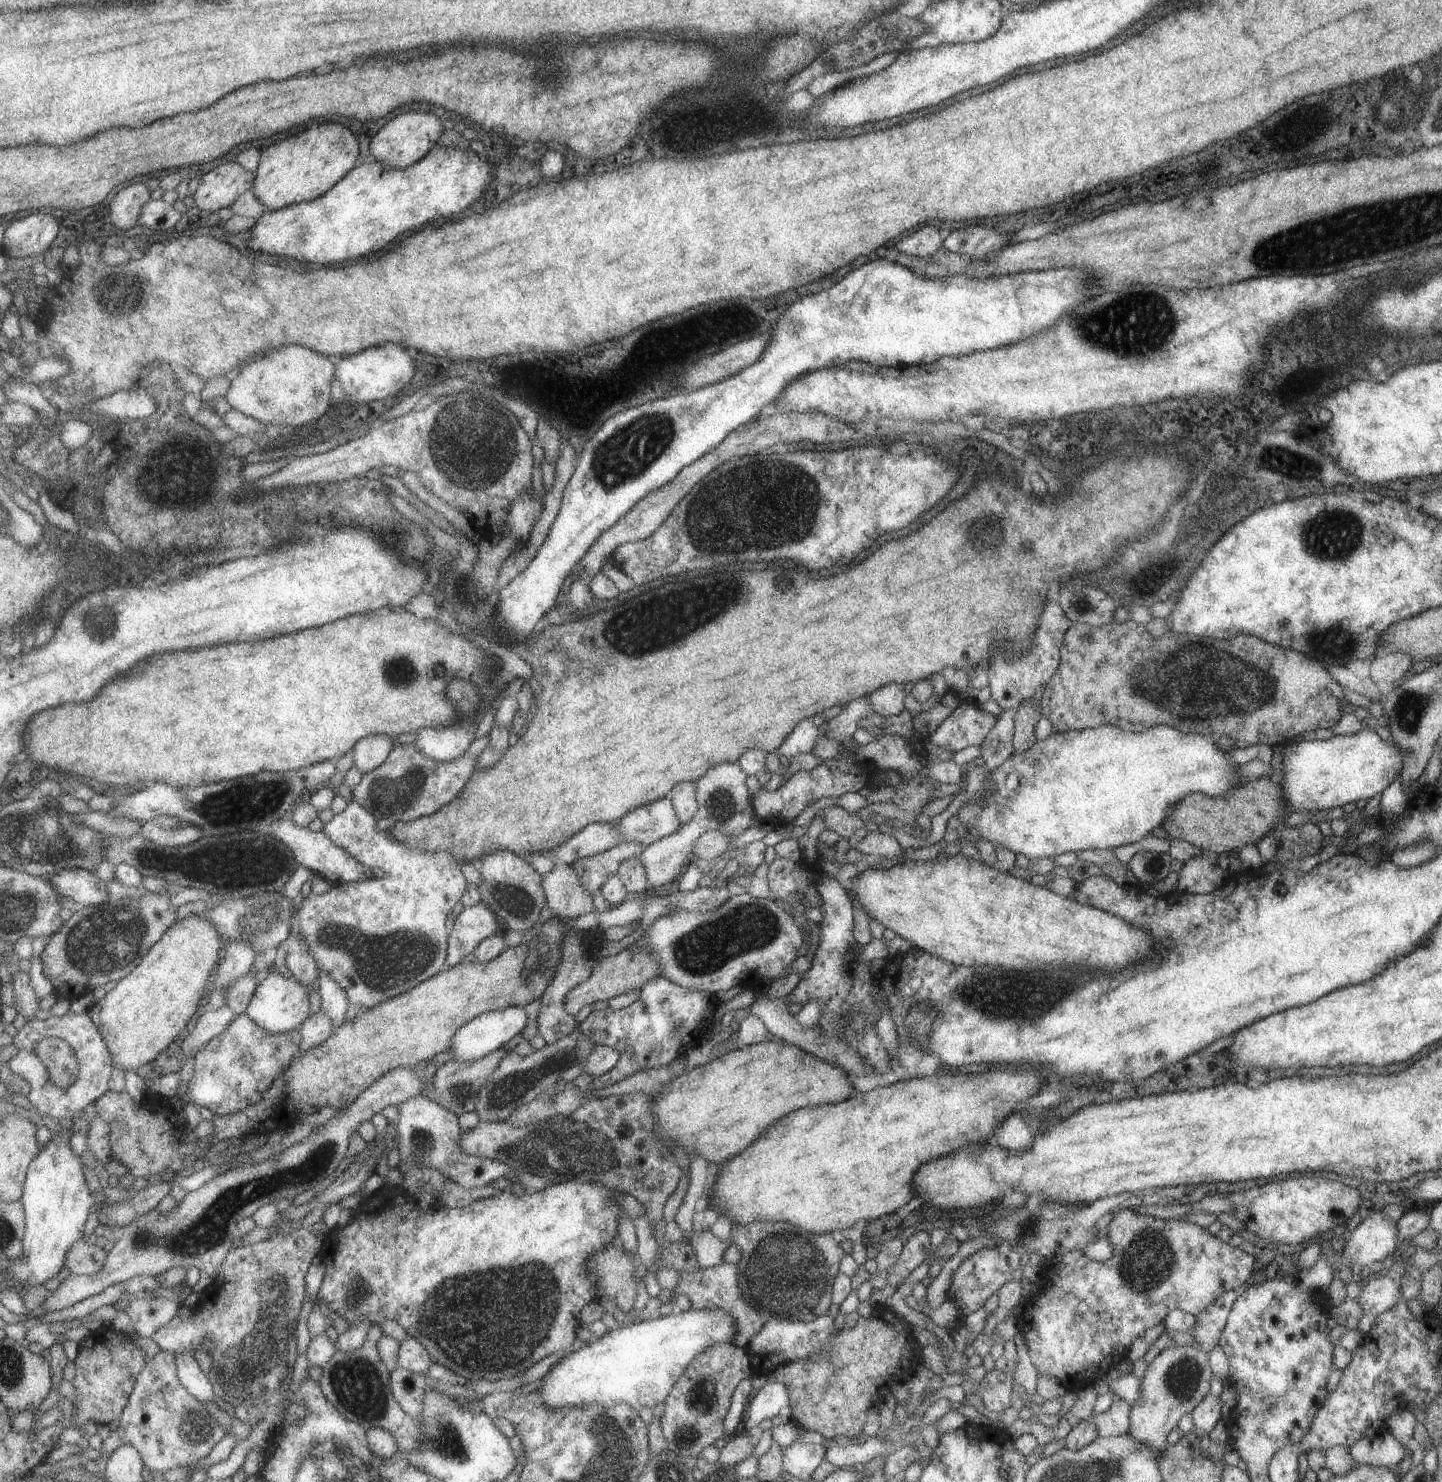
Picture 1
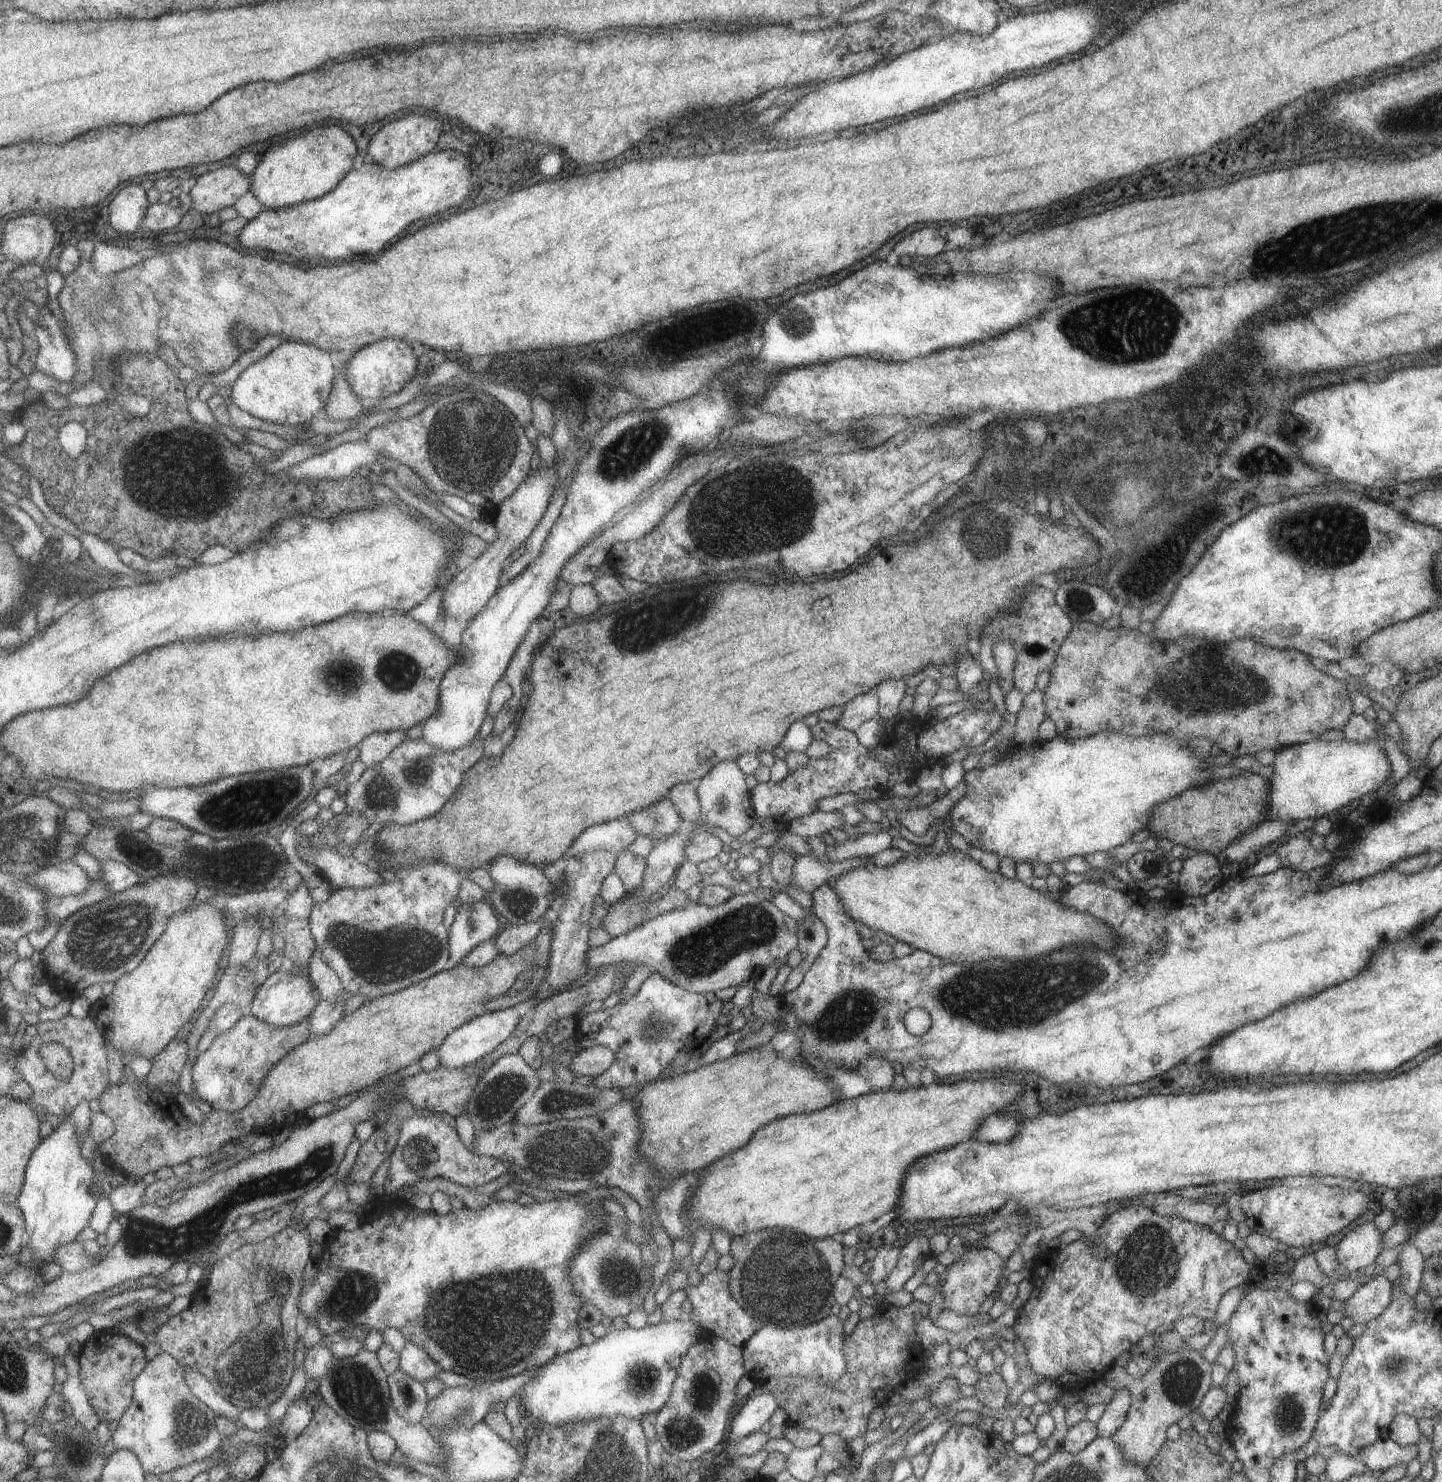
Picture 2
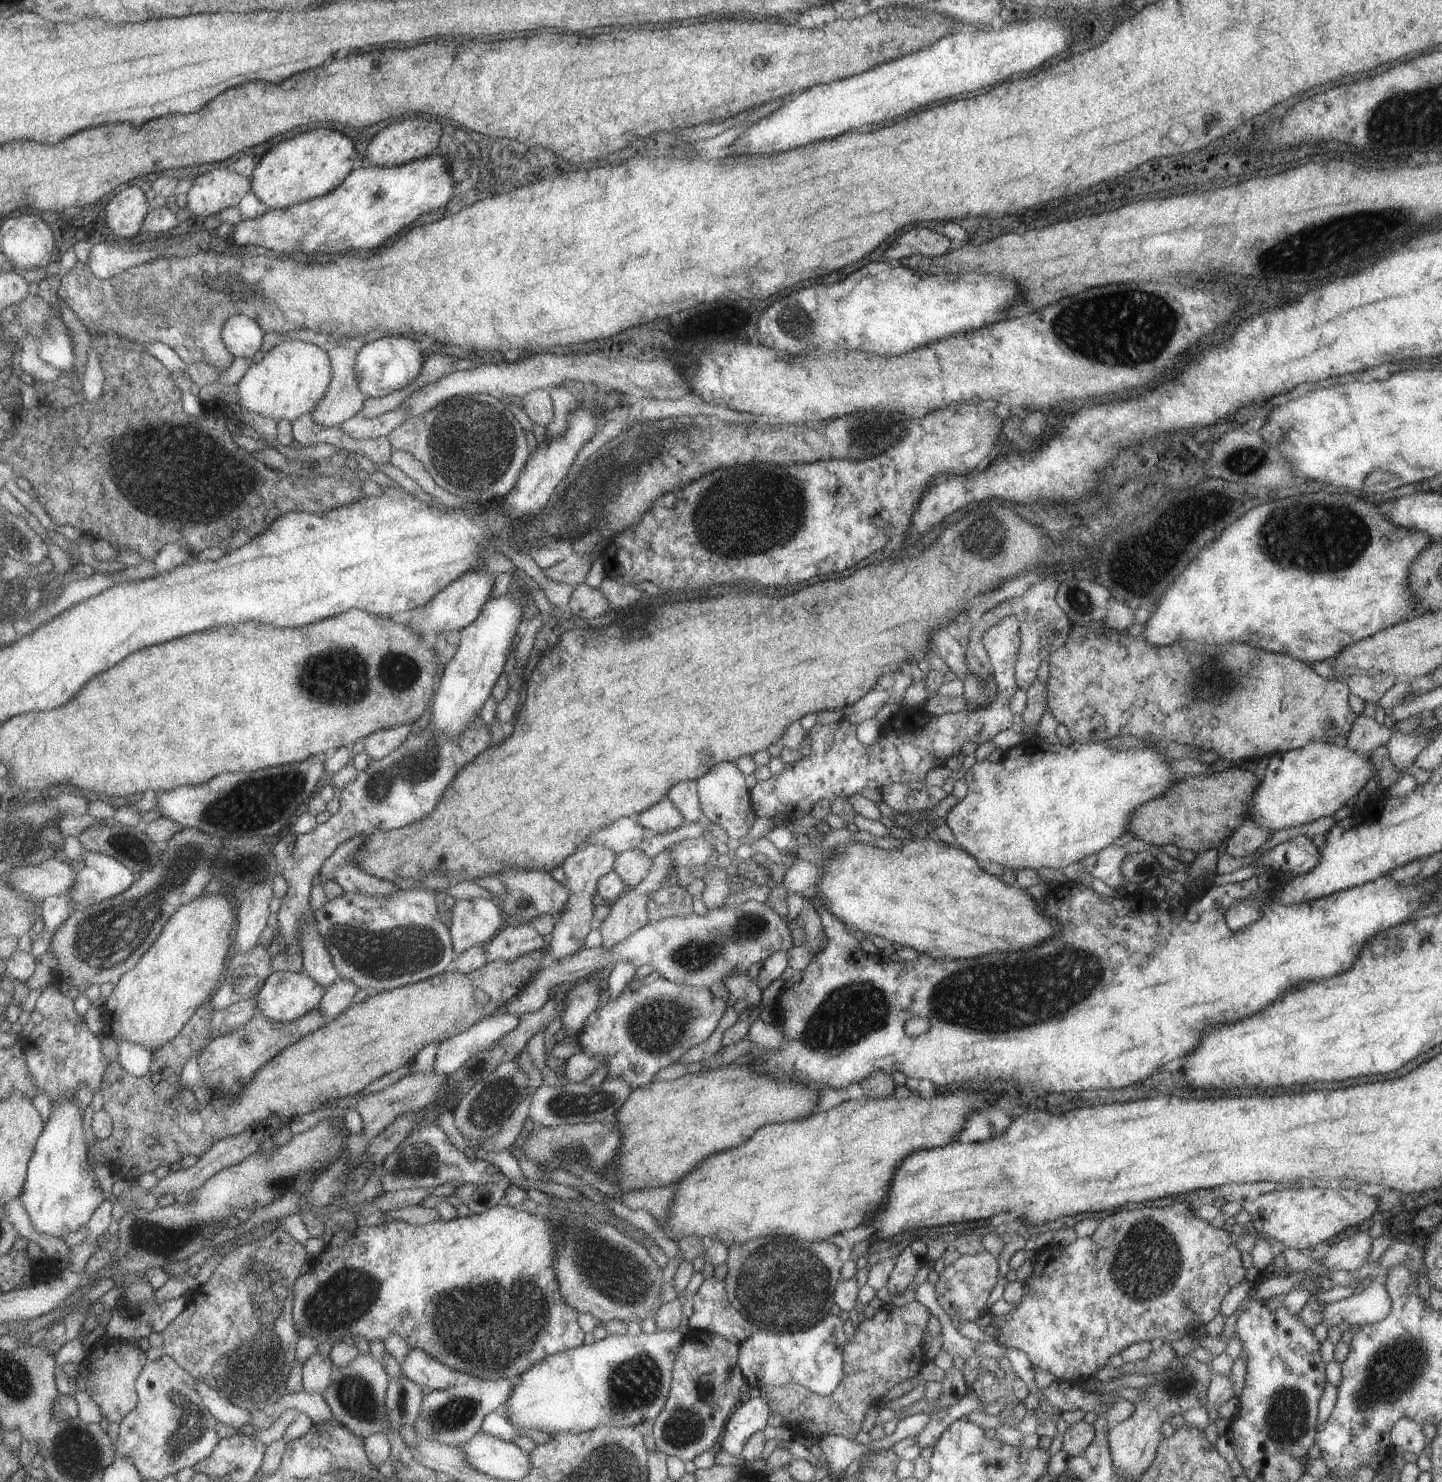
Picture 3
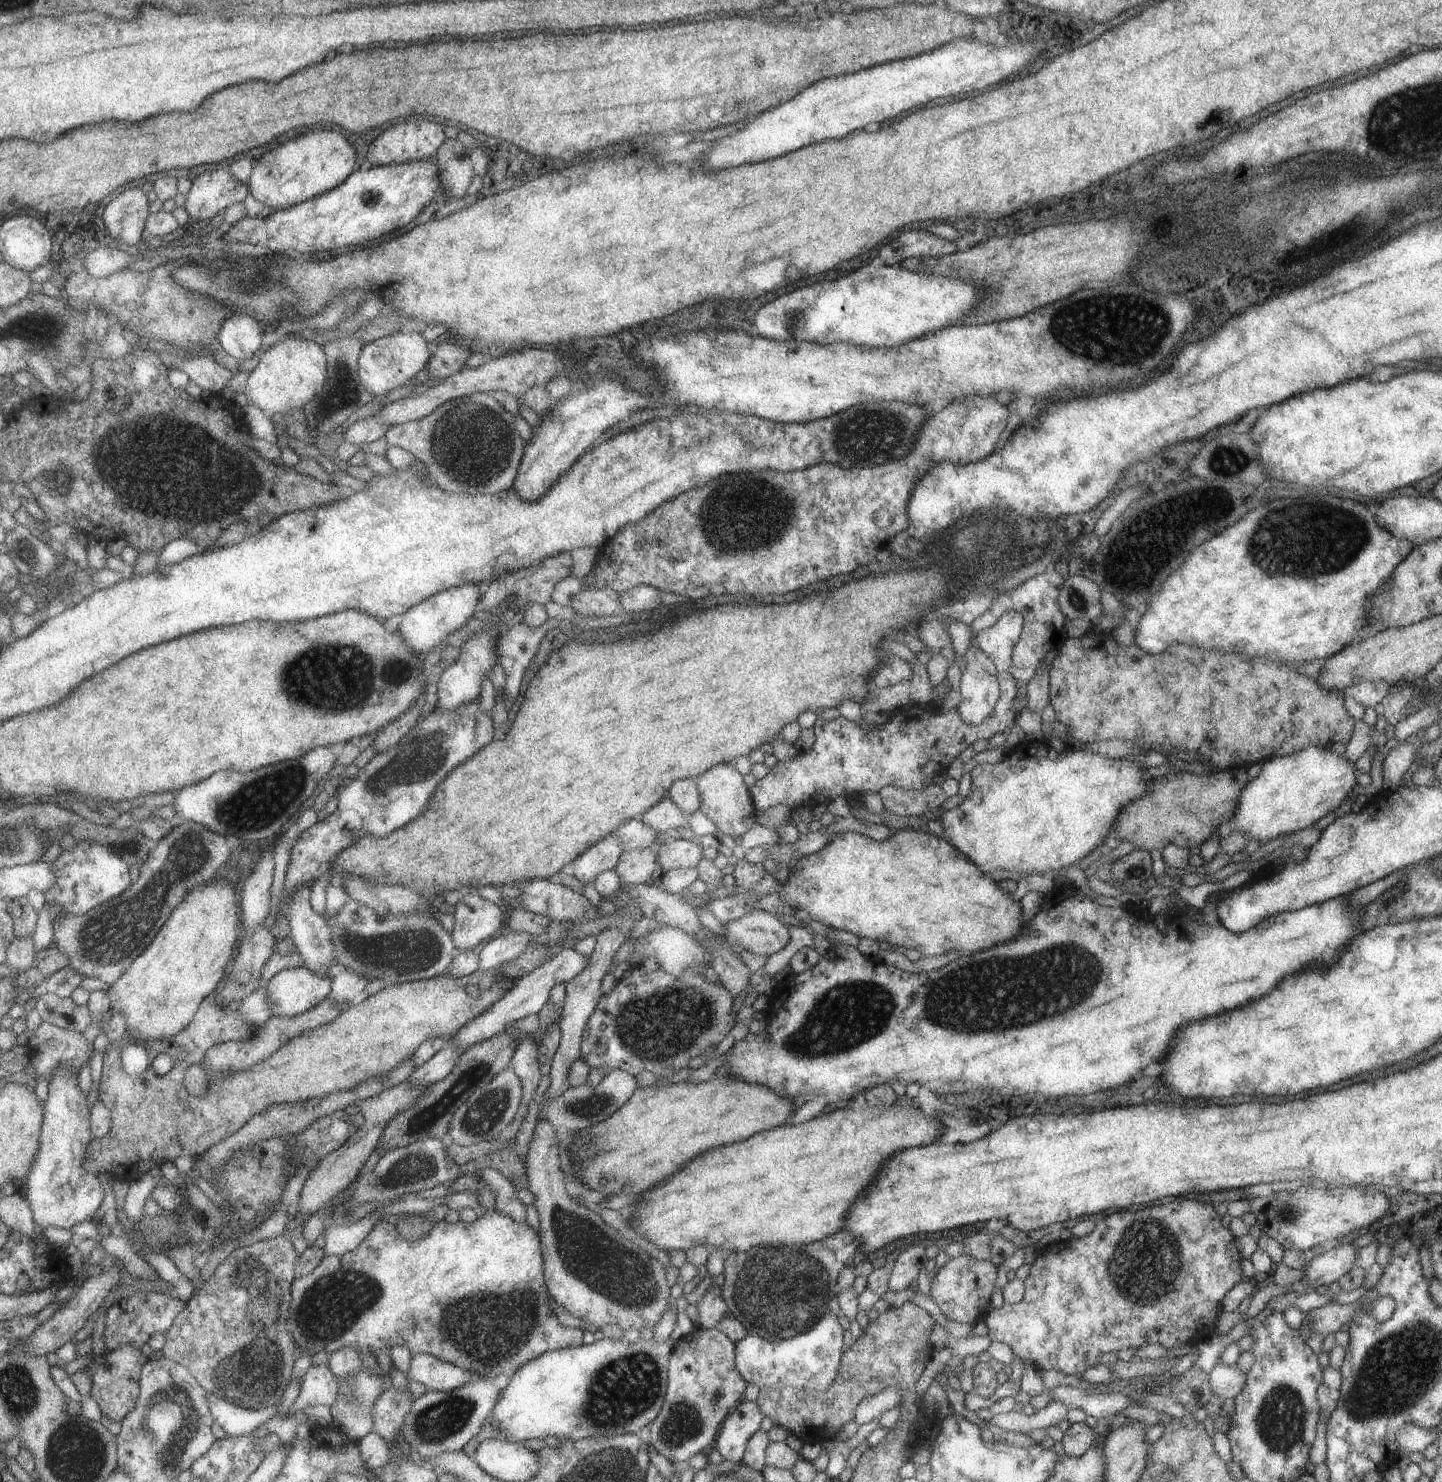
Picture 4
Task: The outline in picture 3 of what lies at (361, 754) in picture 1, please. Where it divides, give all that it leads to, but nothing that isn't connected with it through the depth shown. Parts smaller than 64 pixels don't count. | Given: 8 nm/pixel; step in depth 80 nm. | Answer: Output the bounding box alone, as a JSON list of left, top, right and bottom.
[363,723,411,759]

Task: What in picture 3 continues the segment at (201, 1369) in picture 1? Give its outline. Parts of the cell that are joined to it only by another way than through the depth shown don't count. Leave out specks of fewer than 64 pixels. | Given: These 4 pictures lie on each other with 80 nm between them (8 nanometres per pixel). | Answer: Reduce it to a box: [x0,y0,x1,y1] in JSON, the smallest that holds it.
[195,1379,251,1429]

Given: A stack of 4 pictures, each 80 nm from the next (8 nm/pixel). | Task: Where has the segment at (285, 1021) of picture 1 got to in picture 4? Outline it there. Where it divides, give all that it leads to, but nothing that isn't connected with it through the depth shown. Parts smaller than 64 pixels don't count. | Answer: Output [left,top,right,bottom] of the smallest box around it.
[266,966,331,1017]

